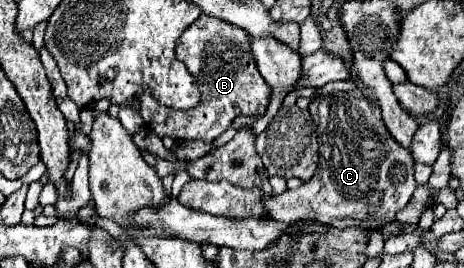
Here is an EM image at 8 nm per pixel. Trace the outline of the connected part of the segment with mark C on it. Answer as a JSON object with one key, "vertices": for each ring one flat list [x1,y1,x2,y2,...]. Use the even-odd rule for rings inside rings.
{"vertices":[[361,91,321,95,310,103,308,110,317,121,317,175,295,191,285,191,277,197,263,197,271,217,285,223,313,219,337,229,377,229,395,221,395,215,407,205,417,187,411,153,391,139,383,121,375,119,371,103]]}

